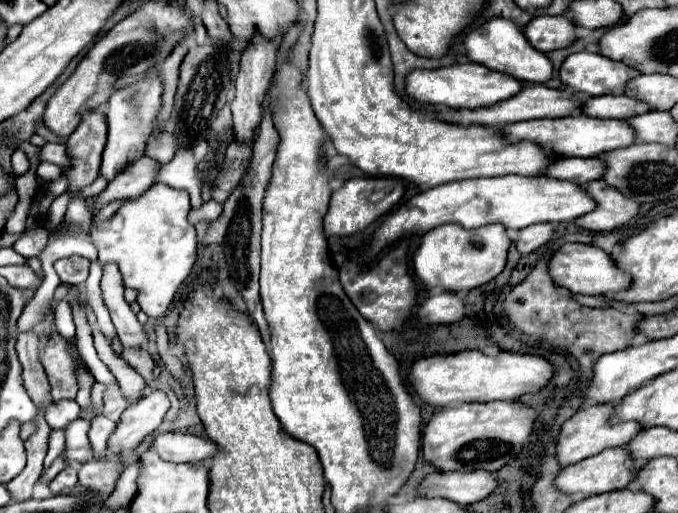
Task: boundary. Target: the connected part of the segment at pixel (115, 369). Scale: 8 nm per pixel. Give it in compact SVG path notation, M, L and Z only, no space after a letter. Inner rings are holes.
M97 328L93 330L93 338L95 338L95 348L97 348L99 358L109 366L109 370L117 378L119 386L123 388L123 392L131 400L131 404L135 404L139 400L139 396L141 396L141 390L145 388L145 380L129 364L125 364L121 358L117 358L113 354L111 346L107 344L107 338L103 338Z

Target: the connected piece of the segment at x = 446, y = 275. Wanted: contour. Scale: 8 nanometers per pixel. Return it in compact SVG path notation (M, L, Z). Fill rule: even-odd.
M445 224L423 234L421 244L413 254L413 272L425 288L443 288L447 292L467 292L487 284L505 268L509 246L511 246L511 240L505 234L503 226L481 226L477 230L465 230L459 224Z

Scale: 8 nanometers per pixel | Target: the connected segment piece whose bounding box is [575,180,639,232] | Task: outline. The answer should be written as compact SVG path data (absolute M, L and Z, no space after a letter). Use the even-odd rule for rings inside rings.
M593 180L583 188L597 202L597 208L593 212L583 214L575 220L575 224L583 230L609 232L627 224L639 212L639 204L635 200L623 196L611 186L605 186L603 180Z

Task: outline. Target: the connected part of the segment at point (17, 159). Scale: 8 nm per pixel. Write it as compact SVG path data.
M13 152L13 158L11 158L11 164L13 164L13 172L17 174L17 176L21 176L21 174L25 174L27 170L29 170L29 160L27 160L27 156L23 156L23 152Z

